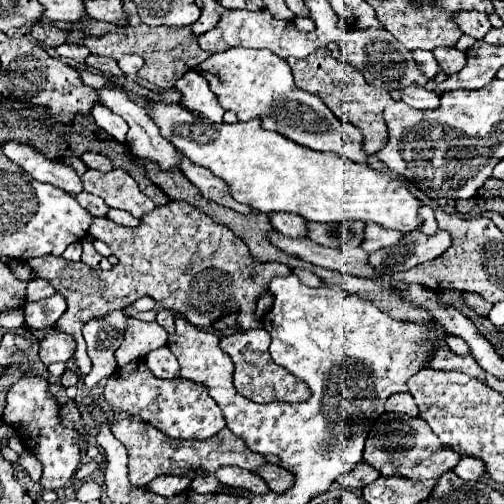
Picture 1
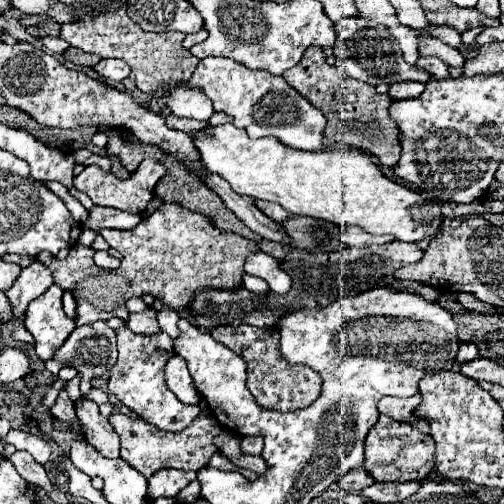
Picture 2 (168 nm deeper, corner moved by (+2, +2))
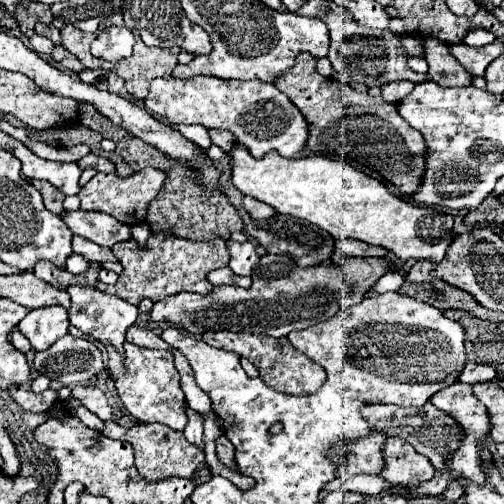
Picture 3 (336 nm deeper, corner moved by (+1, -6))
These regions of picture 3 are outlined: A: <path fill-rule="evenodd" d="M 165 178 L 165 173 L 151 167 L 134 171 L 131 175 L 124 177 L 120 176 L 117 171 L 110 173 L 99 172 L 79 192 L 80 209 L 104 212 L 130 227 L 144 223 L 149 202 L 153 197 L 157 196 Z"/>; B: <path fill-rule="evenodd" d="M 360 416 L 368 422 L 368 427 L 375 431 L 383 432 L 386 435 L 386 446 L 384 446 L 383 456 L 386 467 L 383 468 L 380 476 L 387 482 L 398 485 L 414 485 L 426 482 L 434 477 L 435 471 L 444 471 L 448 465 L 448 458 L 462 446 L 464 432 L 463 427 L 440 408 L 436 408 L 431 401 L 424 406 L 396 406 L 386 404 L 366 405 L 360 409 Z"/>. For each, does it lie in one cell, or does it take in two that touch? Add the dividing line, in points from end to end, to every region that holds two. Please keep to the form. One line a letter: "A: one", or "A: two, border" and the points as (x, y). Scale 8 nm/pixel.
A: one
B: two, border (386, 437), (397, 436), (404, 439), (436, 469)

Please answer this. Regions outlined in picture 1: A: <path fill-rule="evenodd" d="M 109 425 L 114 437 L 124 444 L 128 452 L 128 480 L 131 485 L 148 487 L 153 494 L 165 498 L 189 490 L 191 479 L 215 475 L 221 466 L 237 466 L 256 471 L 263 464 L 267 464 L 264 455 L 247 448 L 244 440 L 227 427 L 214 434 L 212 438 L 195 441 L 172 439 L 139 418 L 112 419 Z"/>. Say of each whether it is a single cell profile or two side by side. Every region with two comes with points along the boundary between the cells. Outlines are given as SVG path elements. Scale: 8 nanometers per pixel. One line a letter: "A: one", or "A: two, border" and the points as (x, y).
A: two, border (190, 479), (186, 475), (165, 473), (149, 482), (147, 486)

